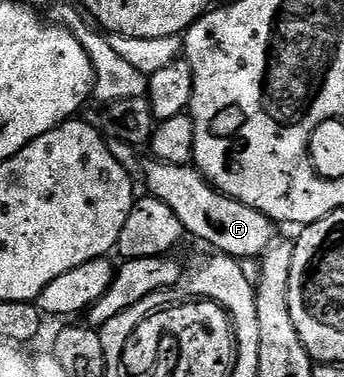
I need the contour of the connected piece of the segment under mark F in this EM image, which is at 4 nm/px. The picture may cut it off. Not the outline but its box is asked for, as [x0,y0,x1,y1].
[142,160,274,258]

